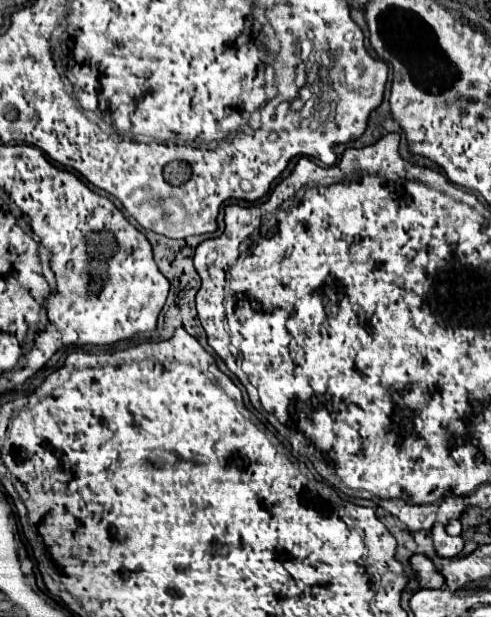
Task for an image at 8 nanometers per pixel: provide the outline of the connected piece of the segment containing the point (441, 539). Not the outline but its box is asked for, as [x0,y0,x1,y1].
[432,523,464,557]

